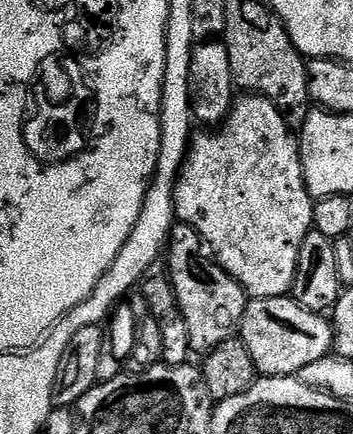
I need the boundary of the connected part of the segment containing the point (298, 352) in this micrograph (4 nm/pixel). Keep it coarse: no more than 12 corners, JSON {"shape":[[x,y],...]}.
{"shape":[[290,295],[251,300],[238,335],[260,377],[332,351],[326,315]]}

